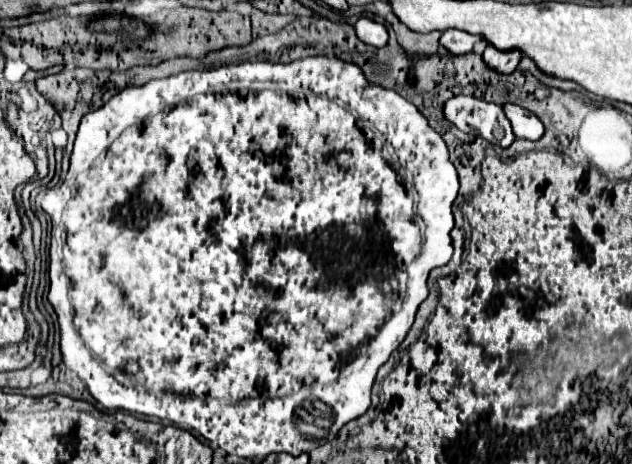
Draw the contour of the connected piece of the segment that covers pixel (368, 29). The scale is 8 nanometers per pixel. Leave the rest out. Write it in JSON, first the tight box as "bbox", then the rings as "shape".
{"bbox":[356,18,388,48],"shape":[[[360,18],[356,22],[356,36],[370,44],[370,46],[376,46],[376,48],[382,48],[386,46],[388,42],[388,32],[386,32],[386,26],[374,22],[374,20],[368,20],[368,18]]]}

